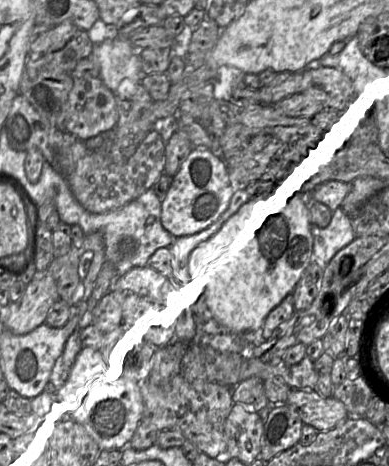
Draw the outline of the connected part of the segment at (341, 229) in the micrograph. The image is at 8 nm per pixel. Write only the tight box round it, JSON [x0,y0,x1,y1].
[310,207,355,265]

